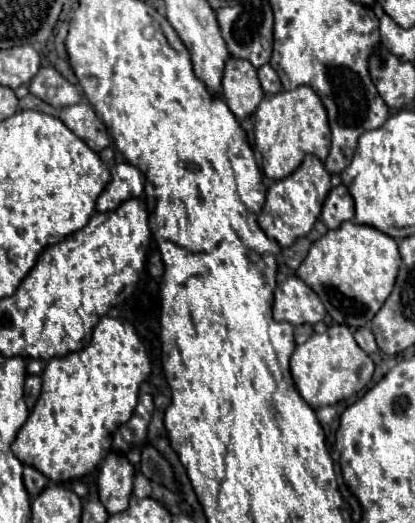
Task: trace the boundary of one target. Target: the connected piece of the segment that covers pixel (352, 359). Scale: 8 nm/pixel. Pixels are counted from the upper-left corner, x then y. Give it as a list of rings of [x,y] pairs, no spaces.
[[[334,324],[324,334],[310,336],[304,344],[300,344],[290,358],[290,372],[300,396],[312,406],[322,408],[346,400],[360,392],[370,380],[374,372],[372,358],[354,342],[354,336],[348,326]]]

